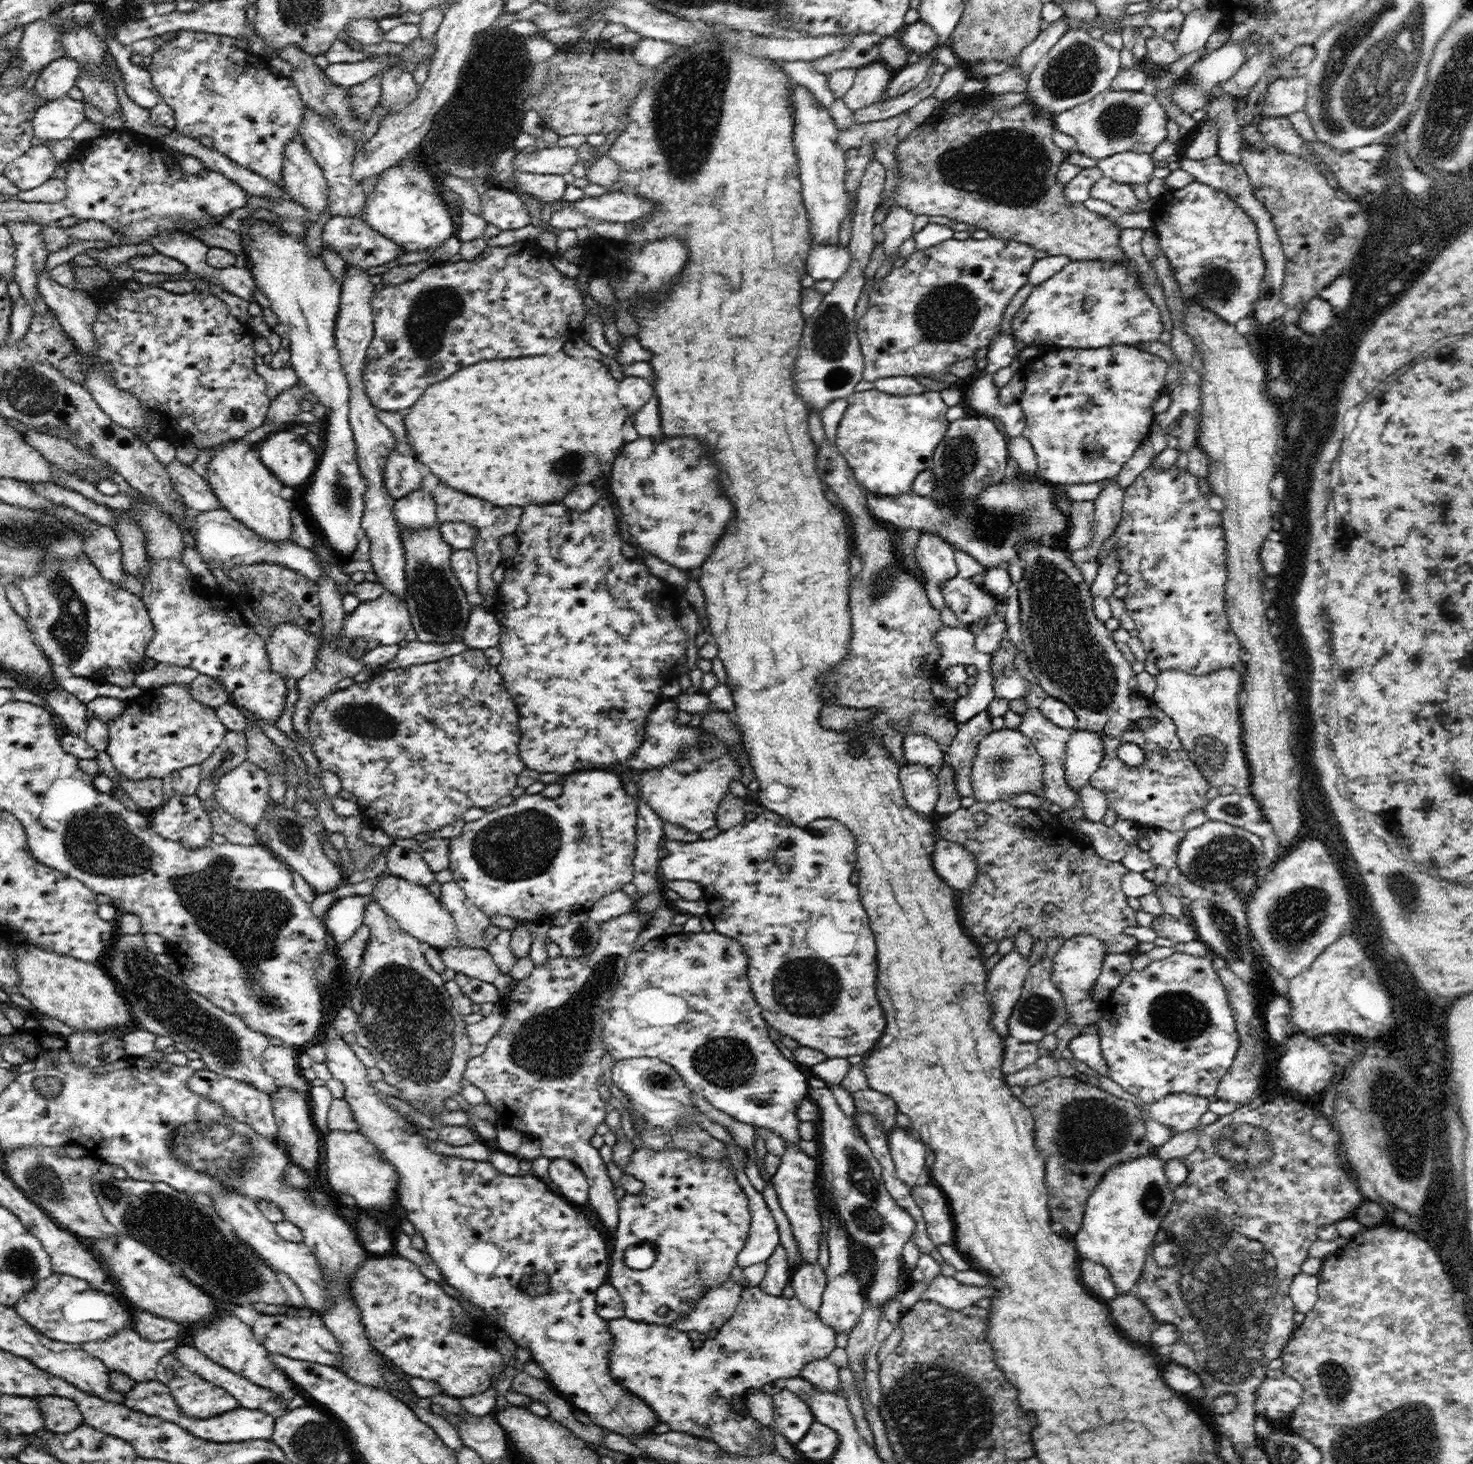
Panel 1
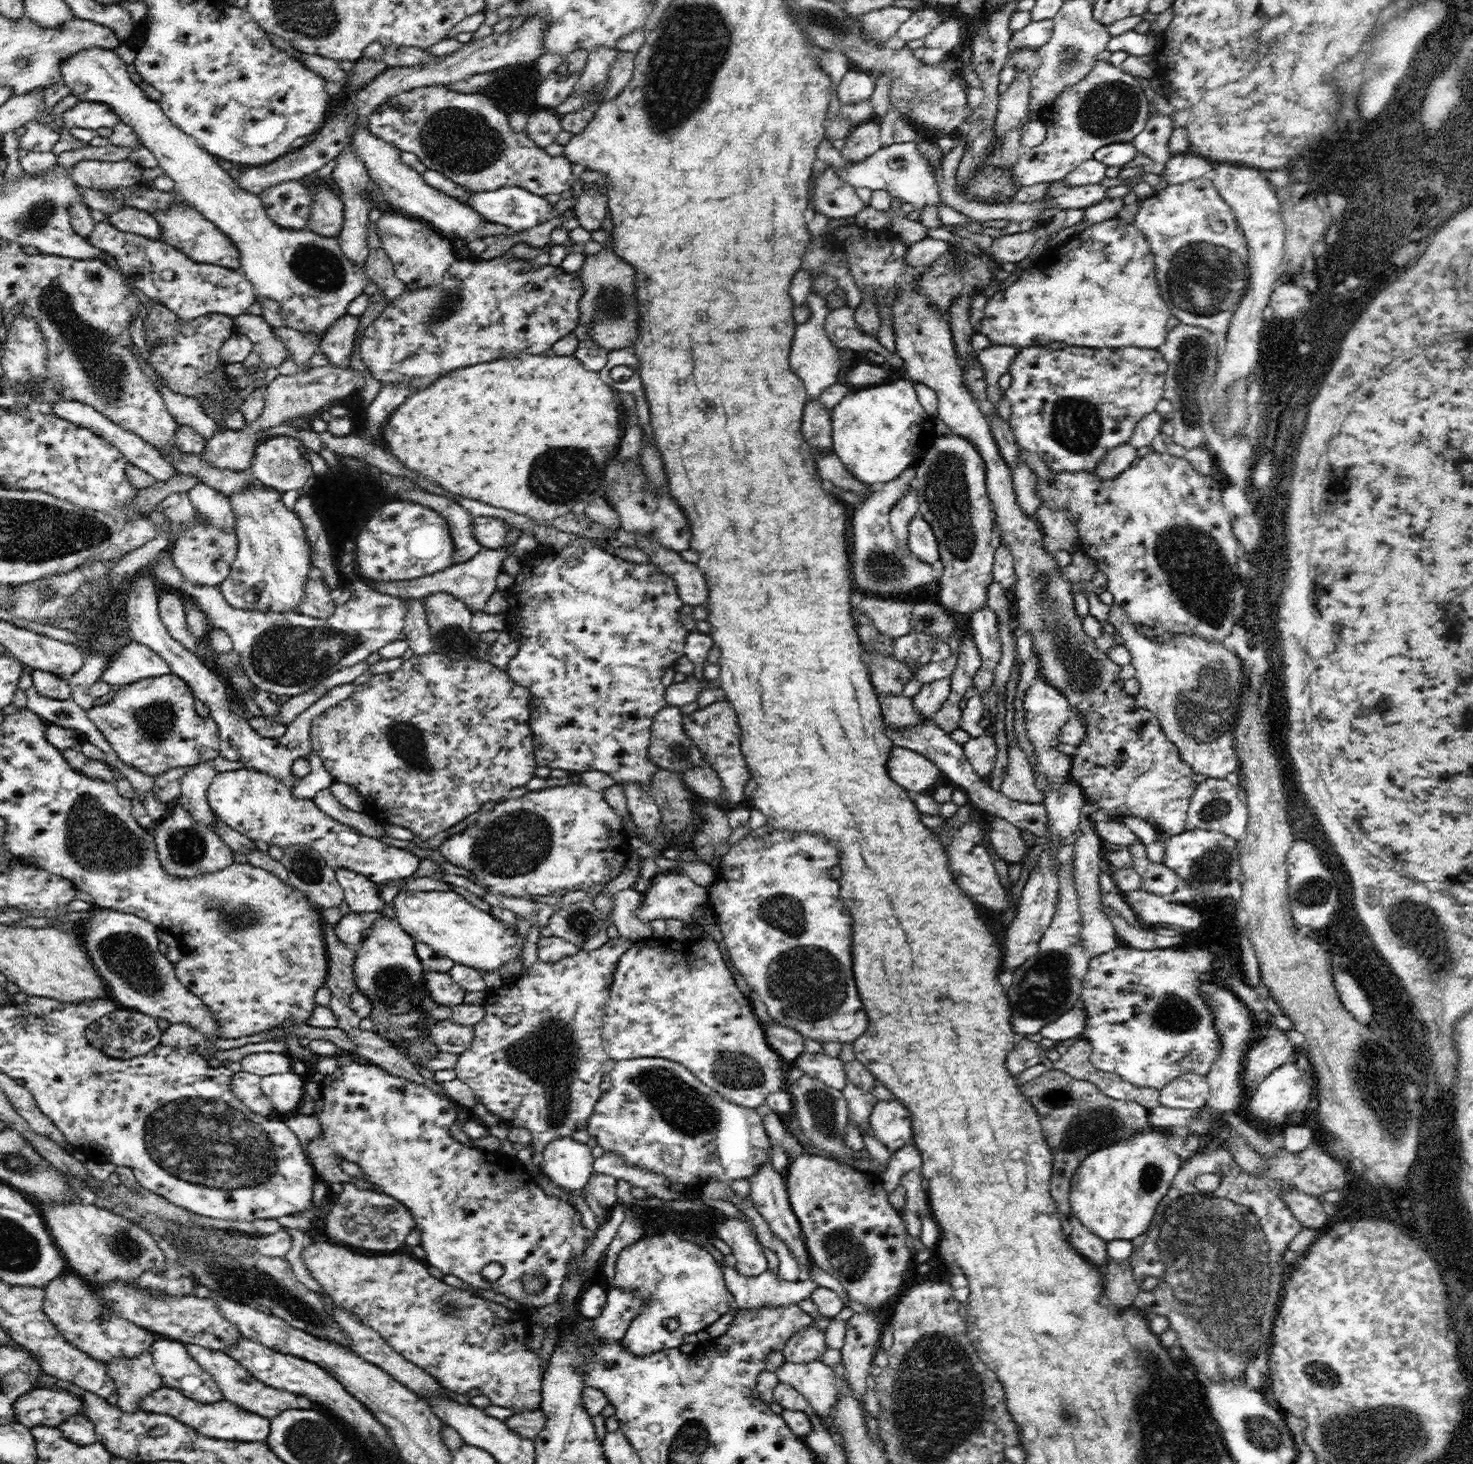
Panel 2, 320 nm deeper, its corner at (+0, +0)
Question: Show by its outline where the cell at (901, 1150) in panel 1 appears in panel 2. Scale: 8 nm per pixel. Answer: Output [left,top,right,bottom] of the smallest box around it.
[871,1099,914,1154]

